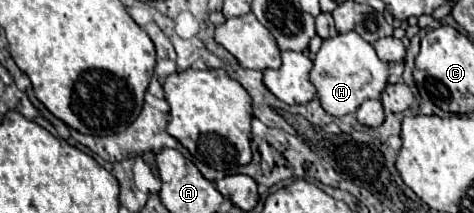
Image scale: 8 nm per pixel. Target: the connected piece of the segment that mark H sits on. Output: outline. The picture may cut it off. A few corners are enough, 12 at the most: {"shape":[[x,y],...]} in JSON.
{"shape":[[355,31],[325,39],[311,83],[335,117],[387,85],[387,63]]}

